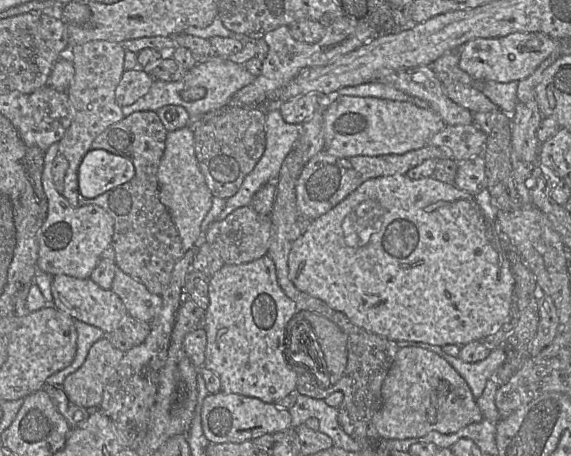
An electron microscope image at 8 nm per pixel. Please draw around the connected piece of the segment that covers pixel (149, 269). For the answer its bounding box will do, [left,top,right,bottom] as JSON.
[79,111,185,295]

